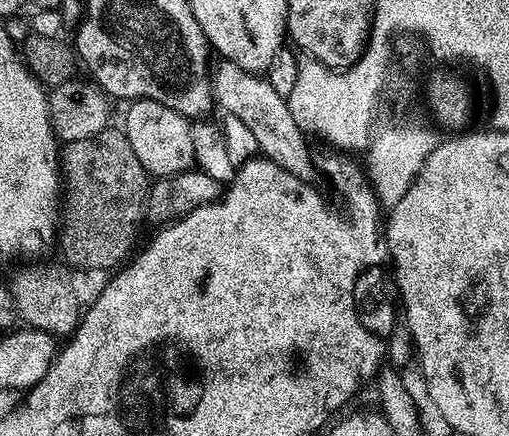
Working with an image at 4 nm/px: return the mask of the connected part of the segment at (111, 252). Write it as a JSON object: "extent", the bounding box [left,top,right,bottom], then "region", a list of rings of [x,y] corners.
{"extent":[59,128,151,270],"region":[[[110,128],[87,140],[64,143],[59,150],[59,165],[63,179],[63,210],[69,219],[59,226],[59,246],[65,258],[81,270],[109,270],[120,267],[134,253],[133,241],[141,221],[146,221],[149,209],[151,175],[139,164],[131,140],[127,140],[124,129]]]}

